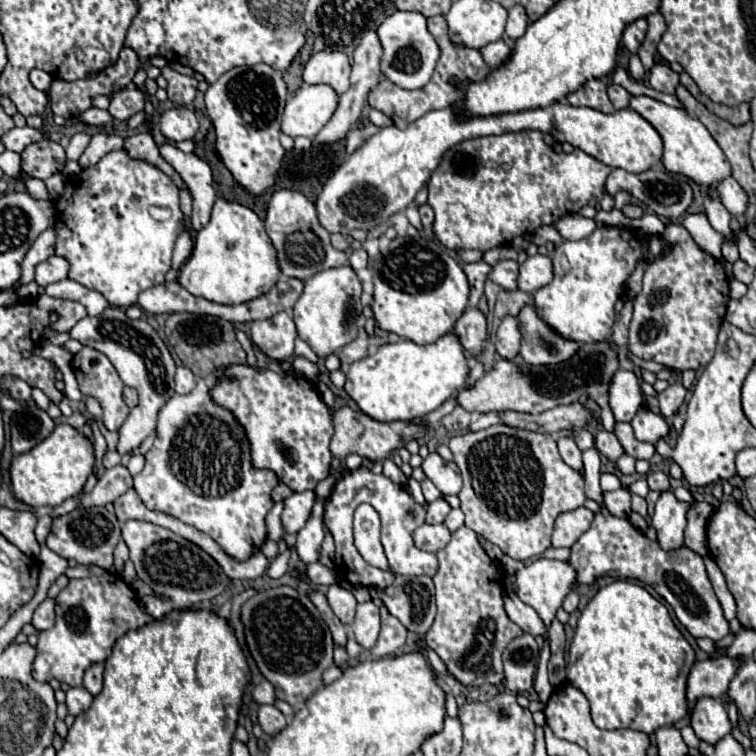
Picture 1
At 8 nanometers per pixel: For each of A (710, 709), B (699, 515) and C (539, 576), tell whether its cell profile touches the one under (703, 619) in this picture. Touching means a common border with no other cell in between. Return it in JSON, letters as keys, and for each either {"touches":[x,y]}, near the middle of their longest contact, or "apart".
{"A":"apart","B":{"touches":[693,550]},"C":{"touches":[575,572]}}

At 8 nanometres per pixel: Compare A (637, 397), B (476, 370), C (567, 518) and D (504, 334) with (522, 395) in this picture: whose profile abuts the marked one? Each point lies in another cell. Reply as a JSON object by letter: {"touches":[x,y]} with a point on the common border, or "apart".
{"A":{"touches":[608,398]},"B":{"touches":[476,381]},"C":"apart","D":{"touches":[505,358]}}

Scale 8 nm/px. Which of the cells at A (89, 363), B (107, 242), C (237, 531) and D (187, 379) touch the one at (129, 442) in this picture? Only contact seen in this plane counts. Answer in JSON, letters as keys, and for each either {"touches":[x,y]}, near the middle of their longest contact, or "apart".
{"A":{"touches":[109,360]},"B":{"touches":[117,306]},"C":{"touches":[158,412]},"D":{"touches":[174,378]}}

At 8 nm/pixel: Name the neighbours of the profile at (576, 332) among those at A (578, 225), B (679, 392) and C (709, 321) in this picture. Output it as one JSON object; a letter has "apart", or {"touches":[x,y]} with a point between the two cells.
{"A":{"touches":[581,238]},"B":"apart","C":{"touches":[661,251]}}

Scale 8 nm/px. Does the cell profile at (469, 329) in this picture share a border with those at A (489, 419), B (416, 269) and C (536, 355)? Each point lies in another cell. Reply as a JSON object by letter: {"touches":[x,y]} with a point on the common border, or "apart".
{"A":"apart","B":{"touches":[458,318]},"C":"apart"}

